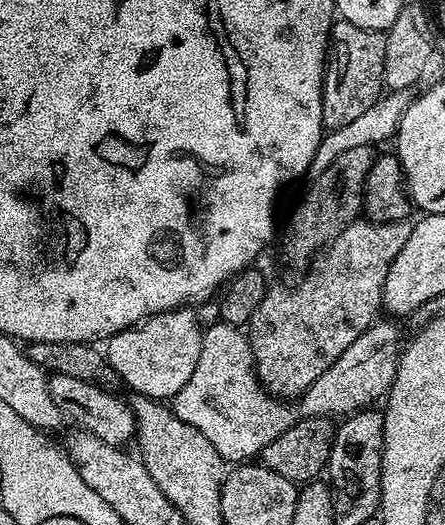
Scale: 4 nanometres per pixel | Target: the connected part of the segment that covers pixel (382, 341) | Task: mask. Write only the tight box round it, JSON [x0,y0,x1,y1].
[171,319,401,463]

